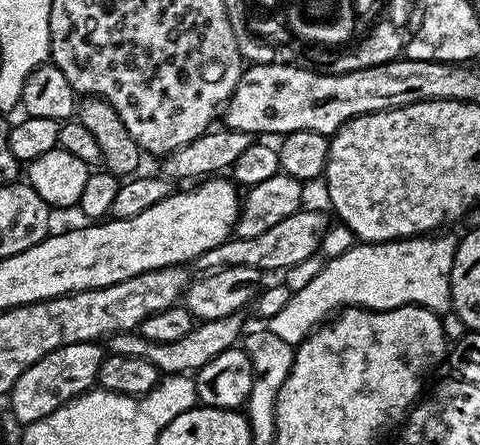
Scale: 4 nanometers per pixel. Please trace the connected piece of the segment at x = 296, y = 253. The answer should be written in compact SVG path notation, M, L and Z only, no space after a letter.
M303 207L296 215L288 215L276 227L268 227L264 235L252 235L252 239L244 239L237 235L231 236L229 241L220 243L220 247L212 247L212 251L204 251L196 262L202 271L213 271L224 267L252 267L259 271L277 269L283 271L295 267L309 257L315 256L322 248L322 239L326 235L328 222L318 209Z

